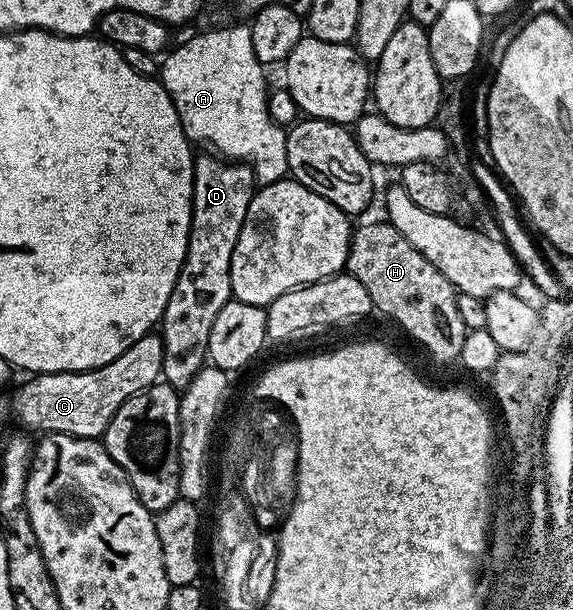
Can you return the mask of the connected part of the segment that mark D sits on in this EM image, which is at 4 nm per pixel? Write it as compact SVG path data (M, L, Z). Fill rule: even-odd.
M204 152L195 159L192 168L192 223L188 233L188 247L174 292L158 323L158 333L164 340L162 378L170 386L183 388L206 364L210 328L214 328L214 316L232 298L230 284L230 260L234 256L234 244L242 224L246 220L246 208L250 208L252 195L258 183L251 166L246 162L225 160L215 153Z

